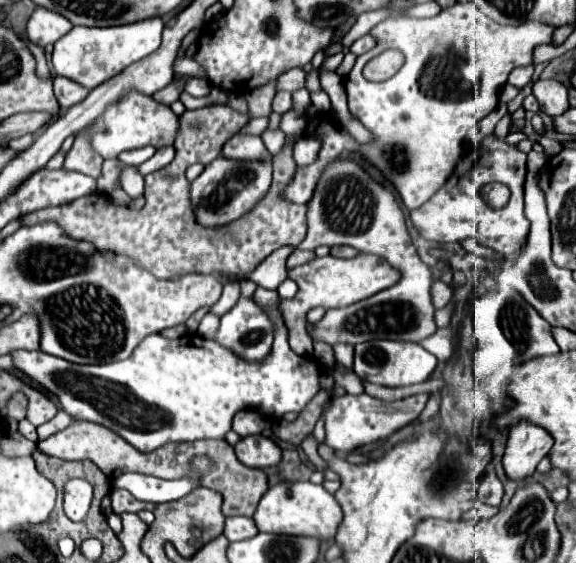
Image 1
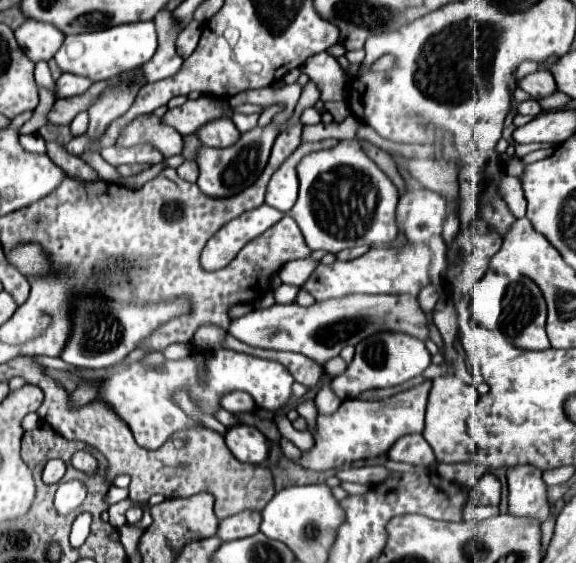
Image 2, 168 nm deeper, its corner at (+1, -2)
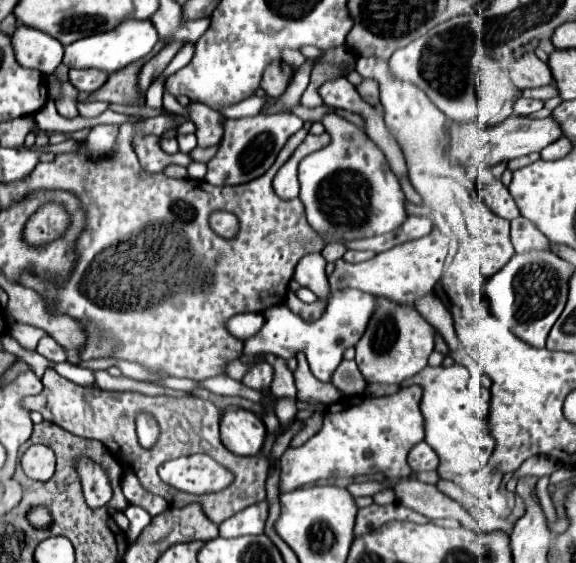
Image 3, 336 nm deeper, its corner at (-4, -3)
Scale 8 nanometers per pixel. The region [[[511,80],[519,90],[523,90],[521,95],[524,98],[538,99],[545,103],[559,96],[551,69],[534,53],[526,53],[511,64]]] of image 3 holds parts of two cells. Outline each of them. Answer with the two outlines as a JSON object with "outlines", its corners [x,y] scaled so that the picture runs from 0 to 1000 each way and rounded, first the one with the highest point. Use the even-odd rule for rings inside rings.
{"outlines":[[[[913,94],[887,114],[887,142],[901,160],[962,151],[957,123],[927,94]]],[[[962,151],[941,153],[936,156],[911,158],[906,162],[905,169],[910,171],[910,174],[941,178],[943,183],[946,183],[946,179],[955,174],[970,171],[970,158]]]]}

